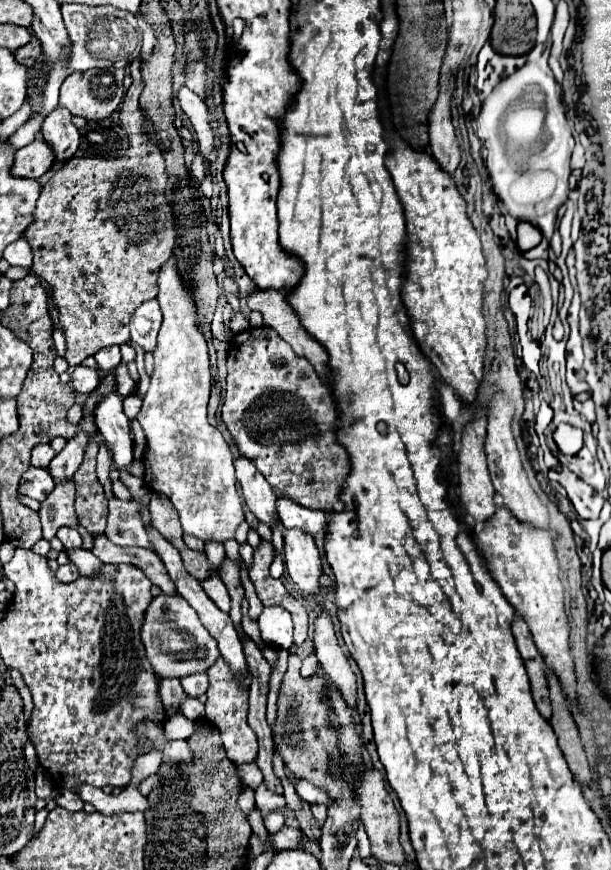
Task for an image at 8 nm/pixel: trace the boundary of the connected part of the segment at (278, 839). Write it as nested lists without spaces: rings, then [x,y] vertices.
[[[282,827],[278,833],[272,833],[272,835],[270,835],[270,845],[272,845],[274,851],[302,849],[302,845],[300,845],[300,829]]]

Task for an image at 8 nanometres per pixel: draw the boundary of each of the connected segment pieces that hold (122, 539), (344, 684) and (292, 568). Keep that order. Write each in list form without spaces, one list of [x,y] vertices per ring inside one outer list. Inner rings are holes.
[[[112,497],[108,501],[108,527],[106,527],[106,537],[116,543],[116,545],[136,545],[136,547],[146,547],[153,550],[146,529],[142,525],[142,517],[136,501],[120,501]]]
[[[324,611],[316,619],[314,647],[316,647],[316,657],[322,663],[322,669],[326,671],[326,675],[334,681],[336,689],[344,695],[346,703],[352,709],[356,709],[356,677],[354,677],[354,671],[350,669],[346,655],[338,645],[332,621]]]
[[[288,529],[284,535],[284,561],[292,581],[306,593],[318,591],[318,579],[322,575],[320,553],[314,537],[300,529]]]

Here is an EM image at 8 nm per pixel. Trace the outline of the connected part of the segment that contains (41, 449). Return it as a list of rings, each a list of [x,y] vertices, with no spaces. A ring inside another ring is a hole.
[[[40,443],[32,449],[32,459],[30,459],[30,465],[34,467],[48,467],[50,461],[54,459],[54,449],[48,445],[48,443]]]

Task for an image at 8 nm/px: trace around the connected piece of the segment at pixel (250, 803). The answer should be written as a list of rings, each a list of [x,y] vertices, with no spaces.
[[[246,787],[246,789],[240,793],[238,805],[240,805],[240,809],[242,809],[242,811],[248,815],[248,813],[254,809],[254,791]]]

